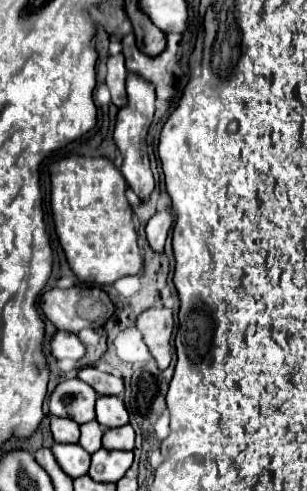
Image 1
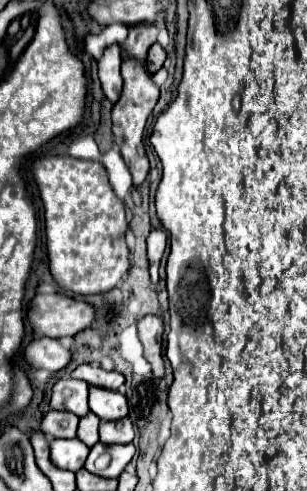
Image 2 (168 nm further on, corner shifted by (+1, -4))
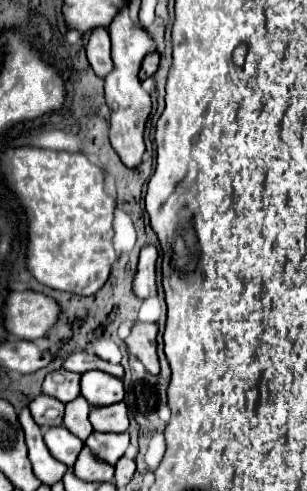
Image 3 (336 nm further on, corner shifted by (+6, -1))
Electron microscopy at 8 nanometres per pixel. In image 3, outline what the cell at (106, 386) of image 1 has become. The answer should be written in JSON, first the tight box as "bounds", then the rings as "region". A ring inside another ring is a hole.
{"bounds":[64,352,124,378],"region":[[[74,352],[68,356],[68,360],[64,362],[64,368],[68,372],[90,372],[90,370],[100,370],[100,372],[106,372],[106,374],[112,374],[116,378],[122,378],[124,376],[124,370],[120,364],[110,364],[106,360],[100,360],[98,356],[92,356],[92,354],[86,354],[86,352]]]}

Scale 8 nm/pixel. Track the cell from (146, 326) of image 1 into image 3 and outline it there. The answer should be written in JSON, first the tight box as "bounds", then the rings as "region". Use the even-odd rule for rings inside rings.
{"bounds":[126,322,158,374],"region":[[[136,322],[132,326],[130,336],[126,338],[128,350],[146,366],[150,374],[158,374],[158,354],[156,354],[156,334],[158,326],[156,324],[146,324],[146,322]]]}

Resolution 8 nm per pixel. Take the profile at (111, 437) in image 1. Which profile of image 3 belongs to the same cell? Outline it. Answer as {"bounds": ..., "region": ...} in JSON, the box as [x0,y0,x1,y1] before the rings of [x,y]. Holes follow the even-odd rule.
{"bounds":[90,402,128,432],"region":[[[124,402],[92,408],[90,422],[96,432],[126,432],[128,430],[128,408]]]}

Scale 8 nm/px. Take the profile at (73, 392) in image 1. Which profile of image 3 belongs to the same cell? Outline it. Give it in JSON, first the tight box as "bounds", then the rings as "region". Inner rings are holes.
{"bounds":[42,370,80,404],"region":[[[68,370],[50,372],[44,378],[42,392],[68,404],[70,400],[76,400],[76,396],[80,396],[80,374],[72,374]]]}

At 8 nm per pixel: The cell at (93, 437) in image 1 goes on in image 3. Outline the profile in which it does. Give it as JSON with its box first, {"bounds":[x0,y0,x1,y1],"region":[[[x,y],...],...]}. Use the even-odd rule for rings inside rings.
{"bounds":[64,396,92,440],"region":[[[78,396],[76,400],[72,400],[70,404],[66,404],[66,414],[64,414],[64,426],[74,434],[78,436],[80,440],[86,440],[90,434],[92,434],[92,424],[88,420],[88,412],[90,412],[90,406],[88,402]]]}

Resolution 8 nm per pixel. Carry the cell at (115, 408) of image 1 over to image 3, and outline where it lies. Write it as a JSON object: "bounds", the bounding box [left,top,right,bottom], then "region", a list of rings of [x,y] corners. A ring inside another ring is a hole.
{"bounds":[82,370,124,406],"region":[[[90,370],[82,374],[82,396],[88,400],[90,406],[110,406],[116,404],[124,398],[124,386],[122,380],[98,372],[98,370]]]}

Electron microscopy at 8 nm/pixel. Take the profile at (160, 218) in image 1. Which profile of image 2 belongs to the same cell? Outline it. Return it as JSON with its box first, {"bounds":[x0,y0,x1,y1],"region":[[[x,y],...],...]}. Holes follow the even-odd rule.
{"bounds":[147,229,167,285],"region":[[[163,229],[151,231],[151,235],[147,239],[147,257],[149,257],[149,273],[151,273],[153,285],[157,285],[157,281],[159,281],[157,269],[159,269],[159,261],[163,257],[163,253],[165,253],[165,245],[167,245],[165,231]]]}

